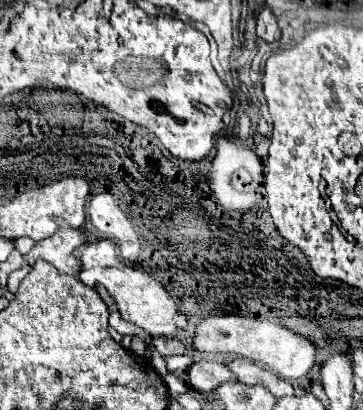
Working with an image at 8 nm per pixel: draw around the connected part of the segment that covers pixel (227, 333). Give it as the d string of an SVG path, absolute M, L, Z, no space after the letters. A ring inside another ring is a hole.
M235 314L201 320L193 336L193 350L205 354L235 354L239 358L247 358L255 364L271 368L281 378L301 378L309 374L315 364L315 346L303 336L273 322L261 322Z

